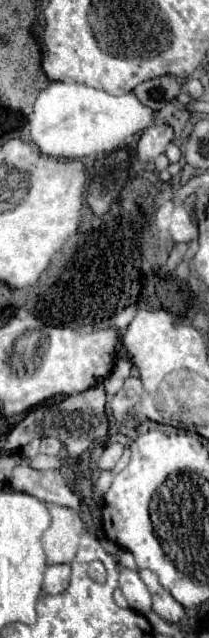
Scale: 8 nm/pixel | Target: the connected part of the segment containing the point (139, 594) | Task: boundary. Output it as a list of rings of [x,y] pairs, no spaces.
[[[121,569],[119,585],[121,585],[121,591],[131,609],[135,609],[141,615],[151,613],[151,595],[149,595],[149,589],[145,587],[145,583],[139,579],[137,571]]]

